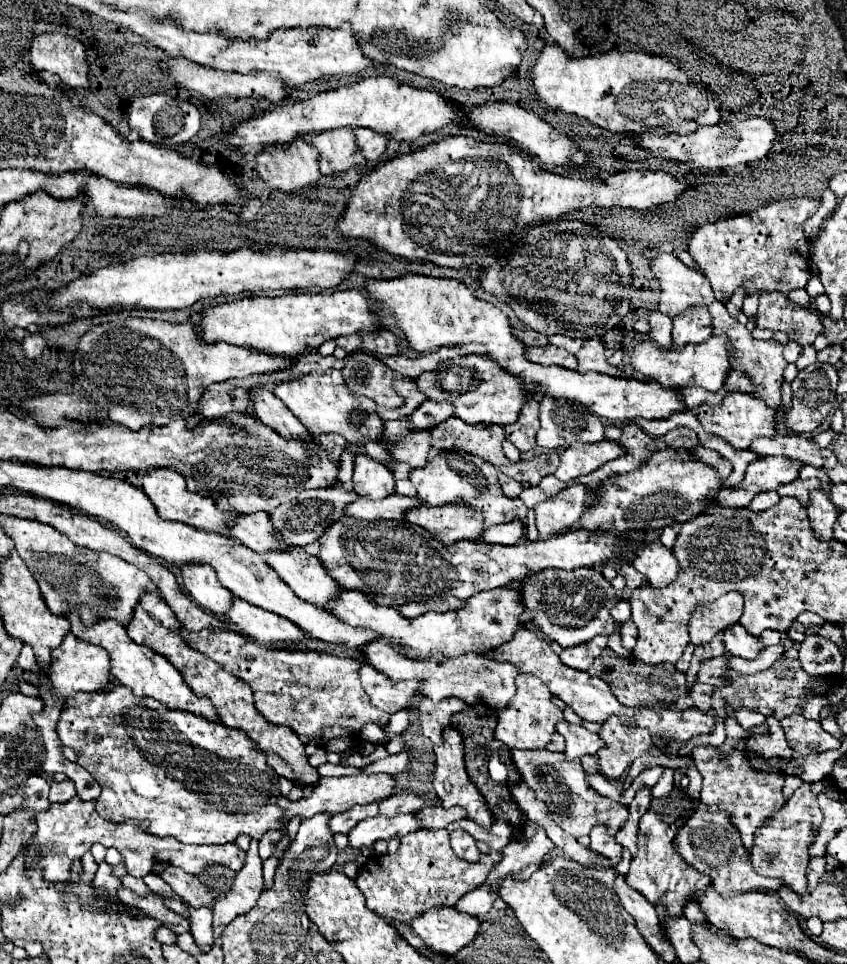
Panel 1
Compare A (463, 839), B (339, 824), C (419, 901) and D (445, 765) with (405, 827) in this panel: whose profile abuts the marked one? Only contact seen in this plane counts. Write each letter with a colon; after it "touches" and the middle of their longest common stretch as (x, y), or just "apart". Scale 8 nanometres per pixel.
A: apart
B: touches (362, 819)
C: touches (410, 832)
D: apart

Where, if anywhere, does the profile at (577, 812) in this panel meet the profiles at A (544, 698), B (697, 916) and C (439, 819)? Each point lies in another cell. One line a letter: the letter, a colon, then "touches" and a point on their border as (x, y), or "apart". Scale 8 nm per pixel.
A: touches (528, 749)
B: apart
C: apart

